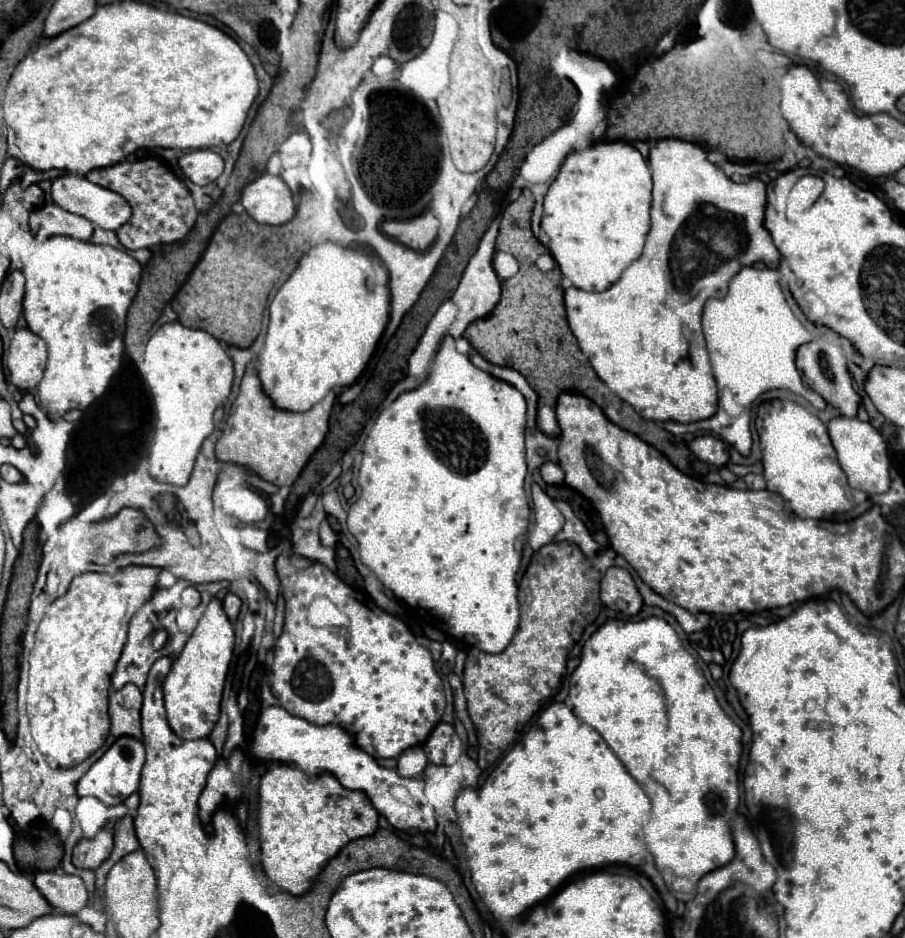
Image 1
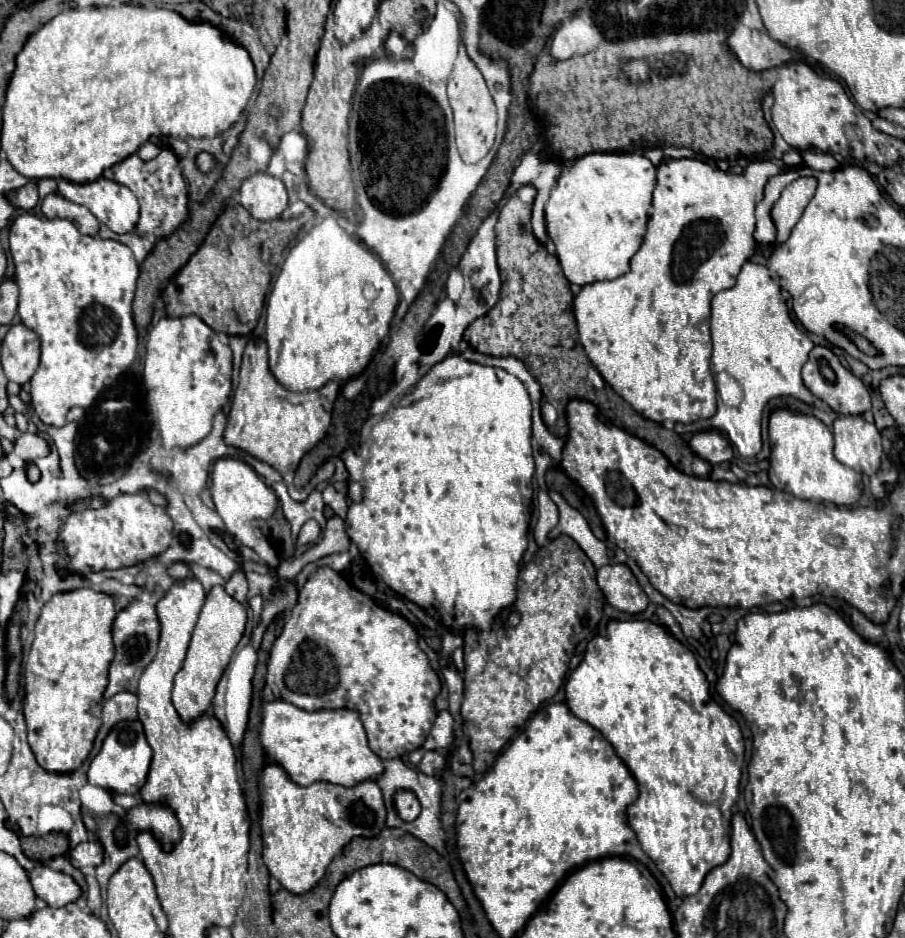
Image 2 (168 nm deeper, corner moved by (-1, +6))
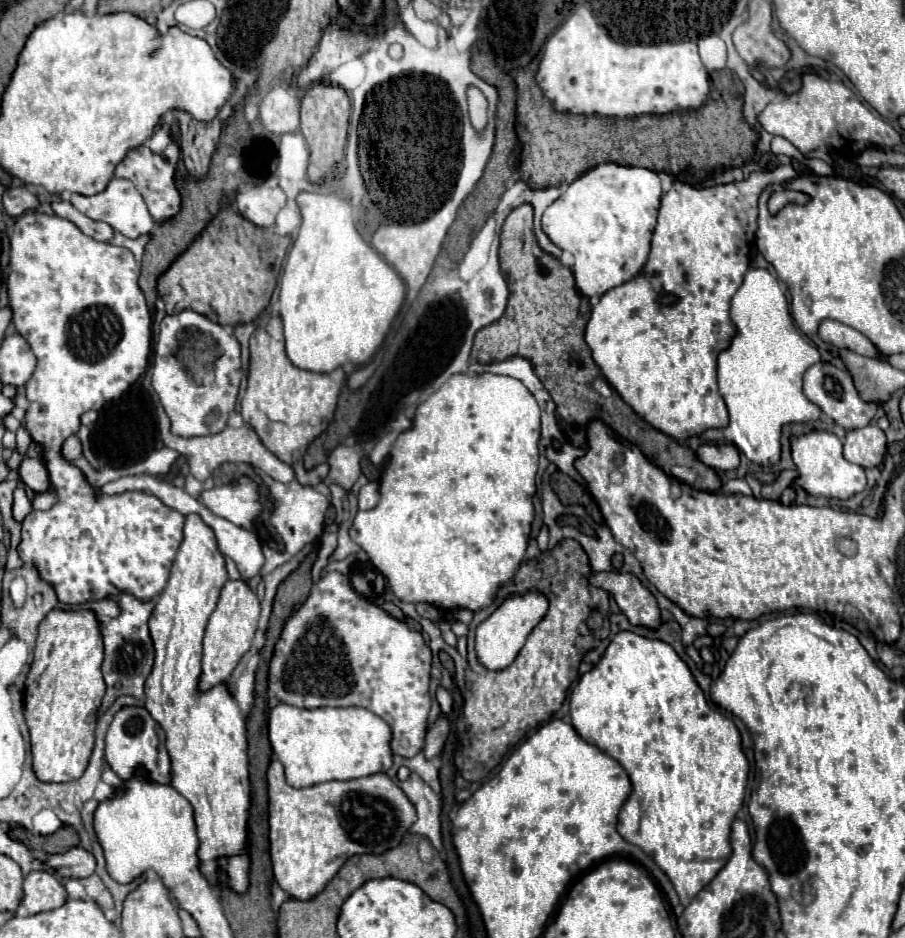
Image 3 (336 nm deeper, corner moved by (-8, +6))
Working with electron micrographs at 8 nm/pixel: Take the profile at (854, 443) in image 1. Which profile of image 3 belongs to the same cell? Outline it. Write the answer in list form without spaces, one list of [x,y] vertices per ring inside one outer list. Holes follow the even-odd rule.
[[[876,424],[846,432],[844,458],[862,468],[874,468],[884,460],[886,436]]]

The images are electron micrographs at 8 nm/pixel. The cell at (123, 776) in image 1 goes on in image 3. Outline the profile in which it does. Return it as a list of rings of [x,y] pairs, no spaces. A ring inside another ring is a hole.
[[[128,706],[122,708],[110,728],[108,728],[108,736],[106,736],[106,762],[108,766],[122,778],[122,780],[130,780],[134,778],[138,768],[146,770],[148,782],[156,782],[156,784],[168,784],[170,782],[170,758],[164,746],[164,730],[158,726],[158,722],[152,720],[150,712],[146,708],[136,708],[136,706]]]

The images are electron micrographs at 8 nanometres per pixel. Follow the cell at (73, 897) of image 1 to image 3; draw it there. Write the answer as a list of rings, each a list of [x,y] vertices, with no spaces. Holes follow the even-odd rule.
[[[38,870],[26,876],[22,906],[28,910],[28,914],[60,908],[66,900],[68,900],[68,892],[54,874],[46,870]]]

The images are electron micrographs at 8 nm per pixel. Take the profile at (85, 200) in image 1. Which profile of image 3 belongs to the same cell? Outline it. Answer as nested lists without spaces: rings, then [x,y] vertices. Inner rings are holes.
[[[112,178],[110,184],[106,186],[104,192],[94,194],[94,196],[84,196],[84,194],[72,194],[70,202],[84,212],[86,216],[94,218],[94,220],[102,220],[106,224],[110,224],[116,232],[128,236],[128,238],[138,238],[142,234],[148,234],[156,222],[152,220],[152,216],[148,214],[146,202],[142,198],[142,194],[136,190],[136,186],[130,180],[120,180],[120,178]]]

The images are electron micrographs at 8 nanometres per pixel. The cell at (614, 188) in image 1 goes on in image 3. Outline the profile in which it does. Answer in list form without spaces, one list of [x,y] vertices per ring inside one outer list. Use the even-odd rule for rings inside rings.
[[[616,162],[598,164],[576,178],[542,218],[548,238],[574,256],[574,278],[578,290],[592,298],[634,278],[650,252],[650,240],[660,208],[662,184],[654,170],[622,166]]]

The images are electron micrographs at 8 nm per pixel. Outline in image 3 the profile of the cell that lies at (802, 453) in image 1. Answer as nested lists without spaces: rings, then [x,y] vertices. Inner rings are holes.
[[[812,430],[802,436],[792,436],[790,446],[792,446],[792,460],[798,468],[798,478],[794,480],[794,484],[804,488],[808,494],[848,500],[850,496],[866,488],[864,468],[844,460],[843,444],[836,434],[826,432],[826,430]]]

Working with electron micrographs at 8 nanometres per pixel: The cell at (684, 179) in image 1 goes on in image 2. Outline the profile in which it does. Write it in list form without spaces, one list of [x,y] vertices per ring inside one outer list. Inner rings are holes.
[[[683,158],[683,160],[671,160],[671,162],[663,162],[657,168],[657,188],[653,192],[653,212],[651,218],[647,222],[647,234],[645,240],[639,248],[639,252],[631,258],[631,270],[615,280],[609,282],[593,282],[587,284],[585,288],[581,288],[581,292],[577,294],[575,302],[573,302],[573,310],[575,310],[575,320],[577,320],[577,332],[579,332],[579,342],[583,346],[583,350],[587,352],[589,360],[593,362],[593,366],[597,368],[597,372],[603,376],[603,380],[641,416],[653,420],[653,422],[681,422],[681,424],[691,424],[695,420],[705,420],[709,416],[715,414],[717,410],[717,390],[715,390],[715,382],[711,376],[711,334],[709,334],[709,318],[711,318],[711,298],[727,288],[733,288],[735,278],[743,266],[743,262],[747,262],[747,258],[751,258],[755,254],[755,238],[753,238],[753,206],[757,200],[763,198],[763,188],[767,184],[767,180],[775,174],[781,174],[785,170],[781,170],[777,164],[763,160],[763,162],[753,162],[747,166],[747,170],[743,174],[725,174],[725,172],[717,172],[713,170],[709,164],[695,160],[695,158]]]

